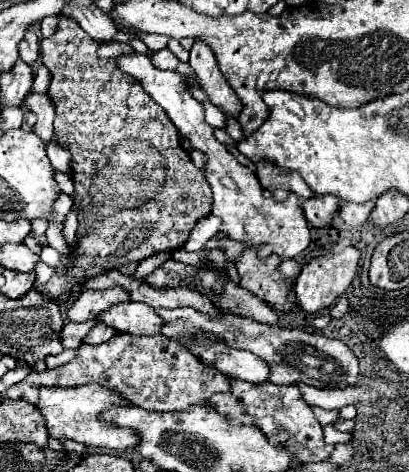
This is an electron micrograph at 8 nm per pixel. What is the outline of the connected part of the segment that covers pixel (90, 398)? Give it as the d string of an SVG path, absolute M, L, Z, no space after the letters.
M91 383L91 385L79 385L79 387L65 387L65 389L51 389L43 387L41 389L41 399L39 399L39 411L43 413L47 421L47 431L55 439L73 439L83 445L93 445L93 447L107 447L115 451L125 451L133 449L139 443L139 437L135 435L133 429L117 427L113 423L107 423L99 419L99 415L109 409L111 405L131 405L131 401L123 399L115 389L107 389L103 385Z

